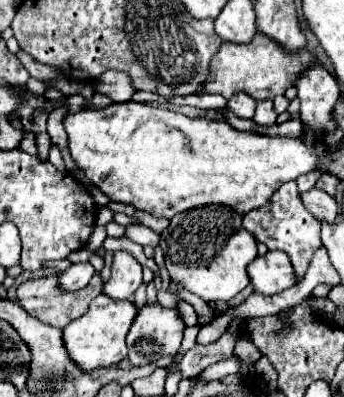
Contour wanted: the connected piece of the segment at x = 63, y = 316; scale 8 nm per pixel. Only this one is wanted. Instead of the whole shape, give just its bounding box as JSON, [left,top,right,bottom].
[17,274,103,330]

